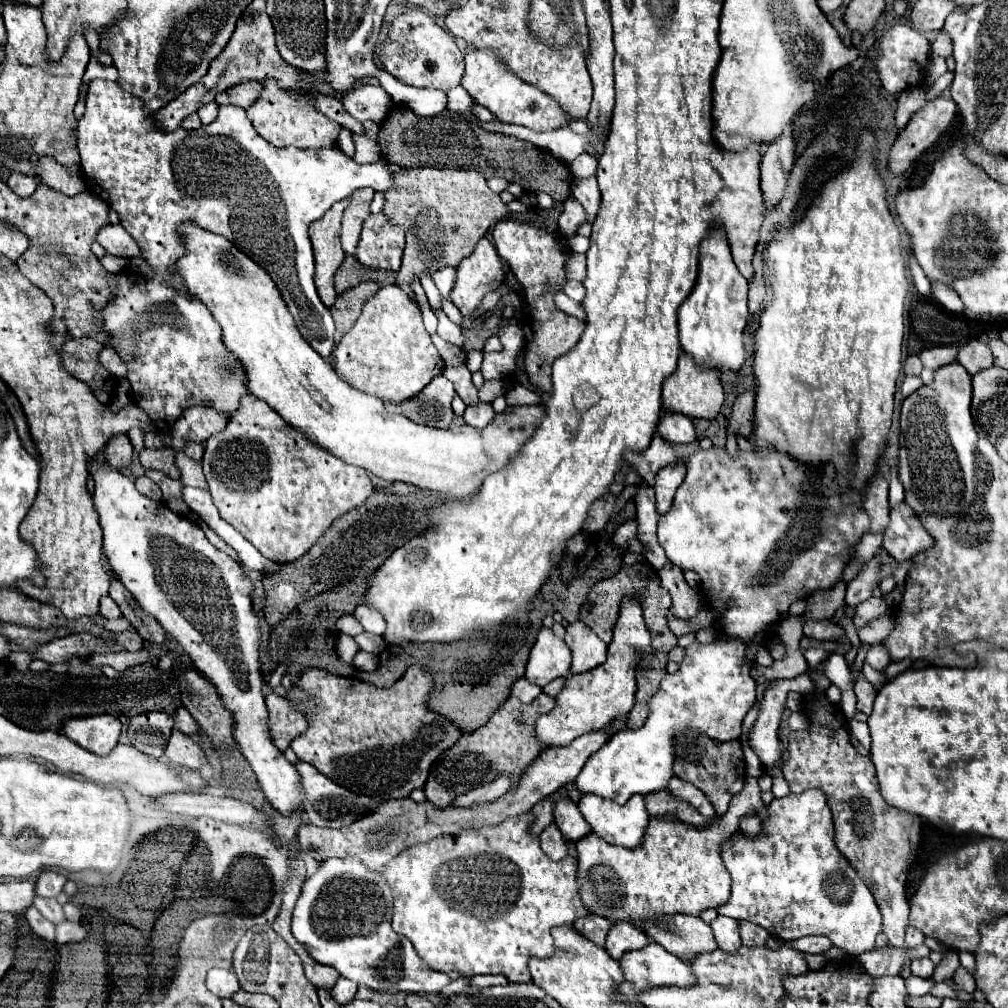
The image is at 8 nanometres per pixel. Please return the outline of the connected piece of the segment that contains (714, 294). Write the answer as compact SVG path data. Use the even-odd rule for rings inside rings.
M710 229L700 243L696 285L678 309L680 345L702 367L738 371L744 365L746 355L742 347L742 333L748 315L748 281L734 265L726 233L722 233L722 229Z

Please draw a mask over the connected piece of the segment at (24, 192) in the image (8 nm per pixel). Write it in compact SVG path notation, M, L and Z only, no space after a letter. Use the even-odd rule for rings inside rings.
M12 173L10 175L10 179L8 179L8 187L18 195L18 197L30 197L34 191L36 191L36 187L38 187L38 183L36 183L36 179L34 177L30 177L30 175L22 175L22 173Z

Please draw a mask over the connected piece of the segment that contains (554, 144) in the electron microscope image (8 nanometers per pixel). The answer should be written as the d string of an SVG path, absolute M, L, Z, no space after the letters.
M478 121L478 124L486 131L503 133L524 139L524 141L530 141L532 145L538 145L540 149L550 151L554 157L558 157L564 163L574 161L580 153L584 153L586 145L592 141L592 129L586 135L572 135L572 131L568 127L562 127L558 131L536 133L536 131L530 131L526 127L500 121L495 121L495 123Z

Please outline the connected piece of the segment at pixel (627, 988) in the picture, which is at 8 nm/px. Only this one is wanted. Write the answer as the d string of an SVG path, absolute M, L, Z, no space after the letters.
M654 941L638 951L624 953L624 957L620 959L620 969L624 973L620 993L626 995L628 999L638 999L640 993L644 993L646 989L652 989L652 987L662 987L662 985L682 985L684 987L684 985L694 983L694 975L690 973L690 965L682 963L678 957L674 957L672 953L668 953L666 949L662 949Z

